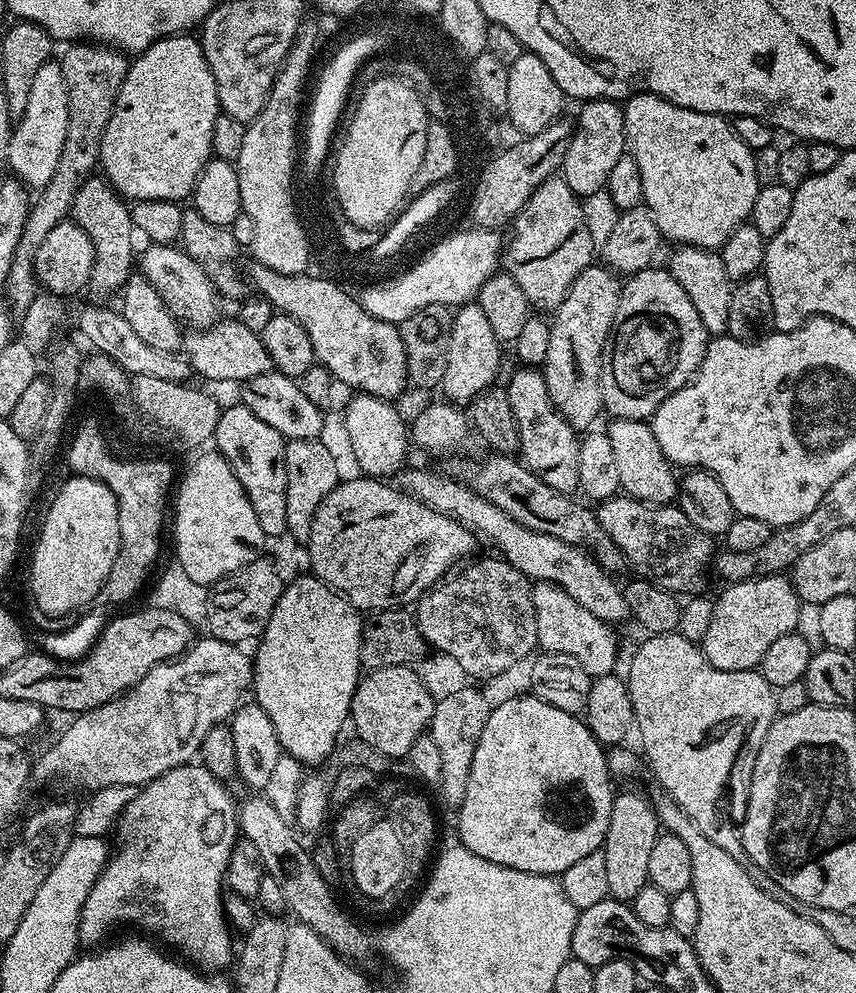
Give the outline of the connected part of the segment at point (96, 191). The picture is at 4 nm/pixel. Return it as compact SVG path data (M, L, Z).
M93 174L74 194L71 219L90 238L94 246L94 266L92 267L91 291L100 296L111 292L119 293L134 272L134 252L132 256L132 213L123 196L114 191L103 175Z

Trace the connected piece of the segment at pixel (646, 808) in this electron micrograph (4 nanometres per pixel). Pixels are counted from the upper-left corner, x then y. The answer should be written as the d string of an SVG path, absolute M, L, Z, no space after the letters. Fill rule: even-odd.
M617 791L612 798L610 826L606 826L606 838L602 851L606 858L606 886L608 895L614 901L630 902L642 886L649 884L650 853L654 851L654 842L662 835L660 820L655 807L644 801L640 792Z

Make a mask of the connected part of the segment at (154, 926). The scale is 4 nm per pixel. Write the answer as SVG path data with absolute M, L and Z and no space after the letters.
M189 762L154 778L133 795L114 825L116 850L114 846L101 876L93 883L81 908L81 945L103 945L109 939L108 932L115 928L141 928L144 932L161 936L173 953L181 952L176 954L205 974L223 973L223 968L233 963L233 933L224 913L222 893L226 888L230 854L238 839L238 804L235 799L232 801L231 794L224 787L225 781L212 776L203 764Z

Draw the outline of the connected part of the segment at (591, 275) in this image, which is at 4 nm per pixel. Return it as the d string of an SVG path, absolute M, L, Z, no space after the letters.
M596 267L582 270L582 274L574 278L566 298L555 308L548 325L550 347L546 349L542 365L550 402L556 407L556 413L577 430L592 426L587 424L594 423L596 415L602 412L600 375L604 347L608 344L608 335L612 333L612 323L618 314L618 298L622 287L617 273L611 268Z

